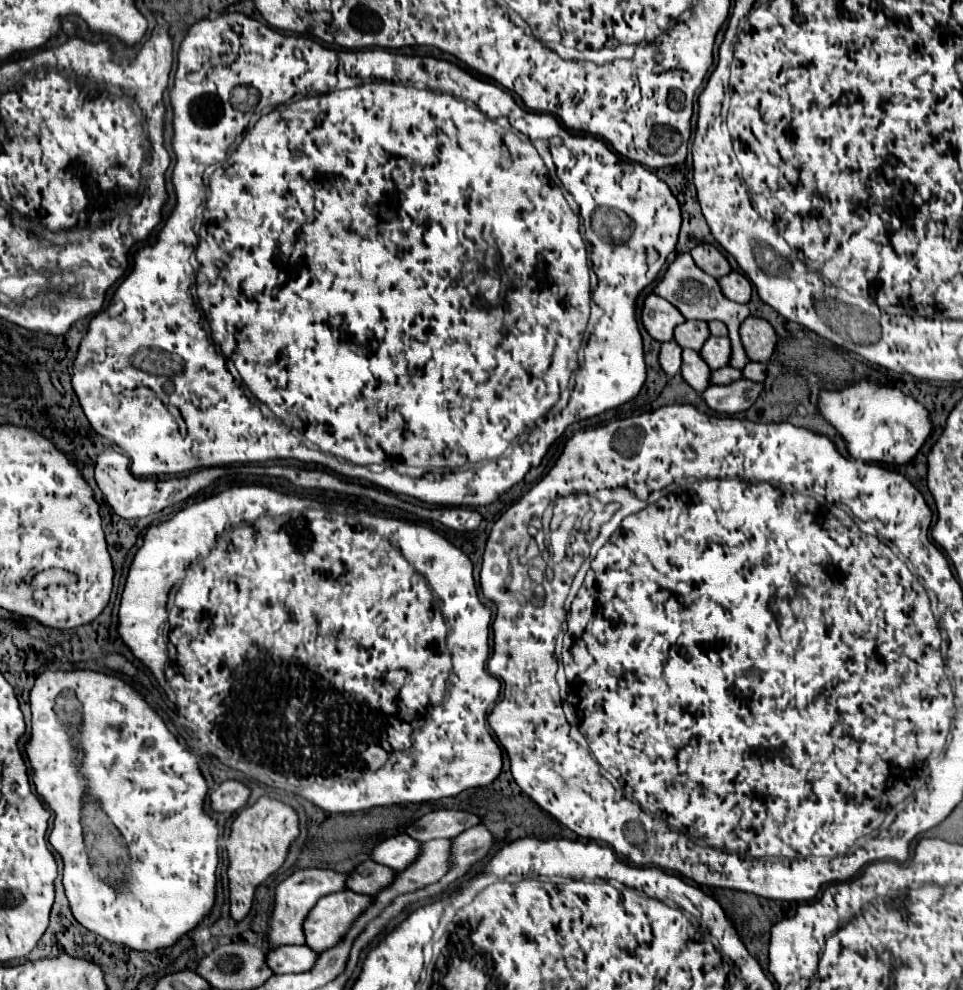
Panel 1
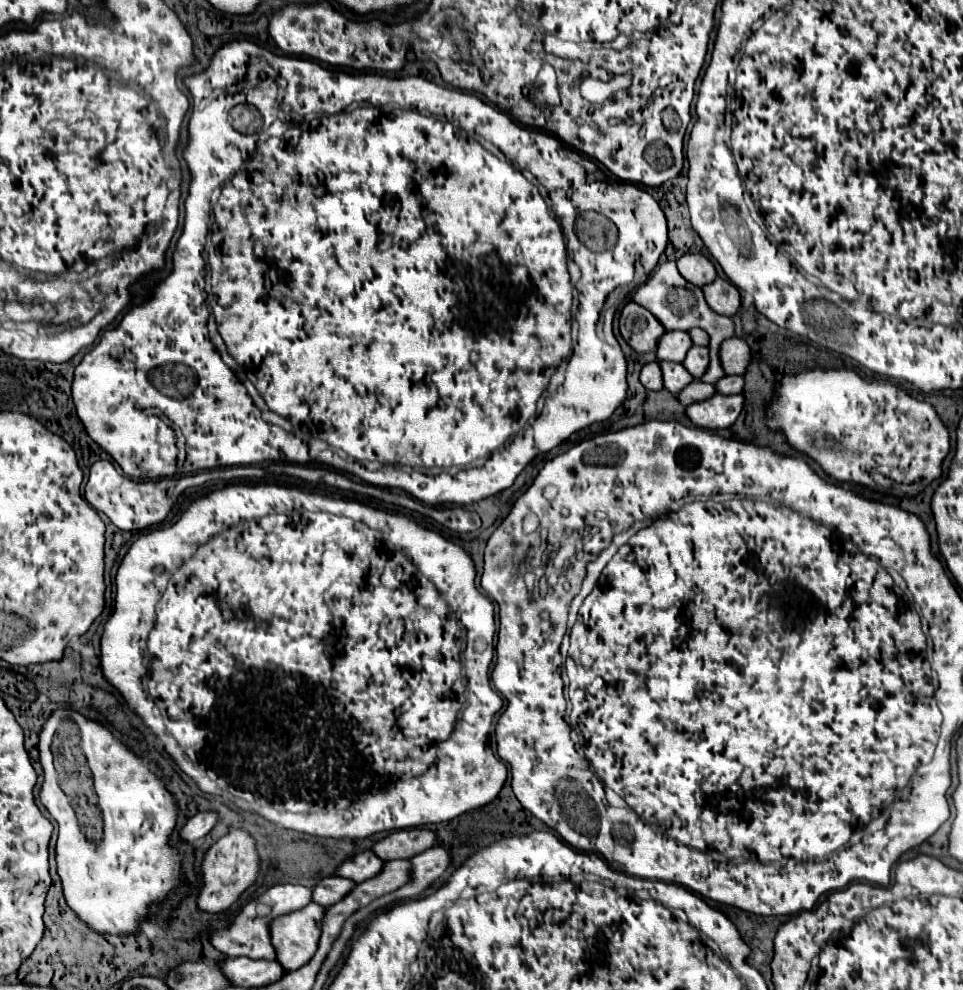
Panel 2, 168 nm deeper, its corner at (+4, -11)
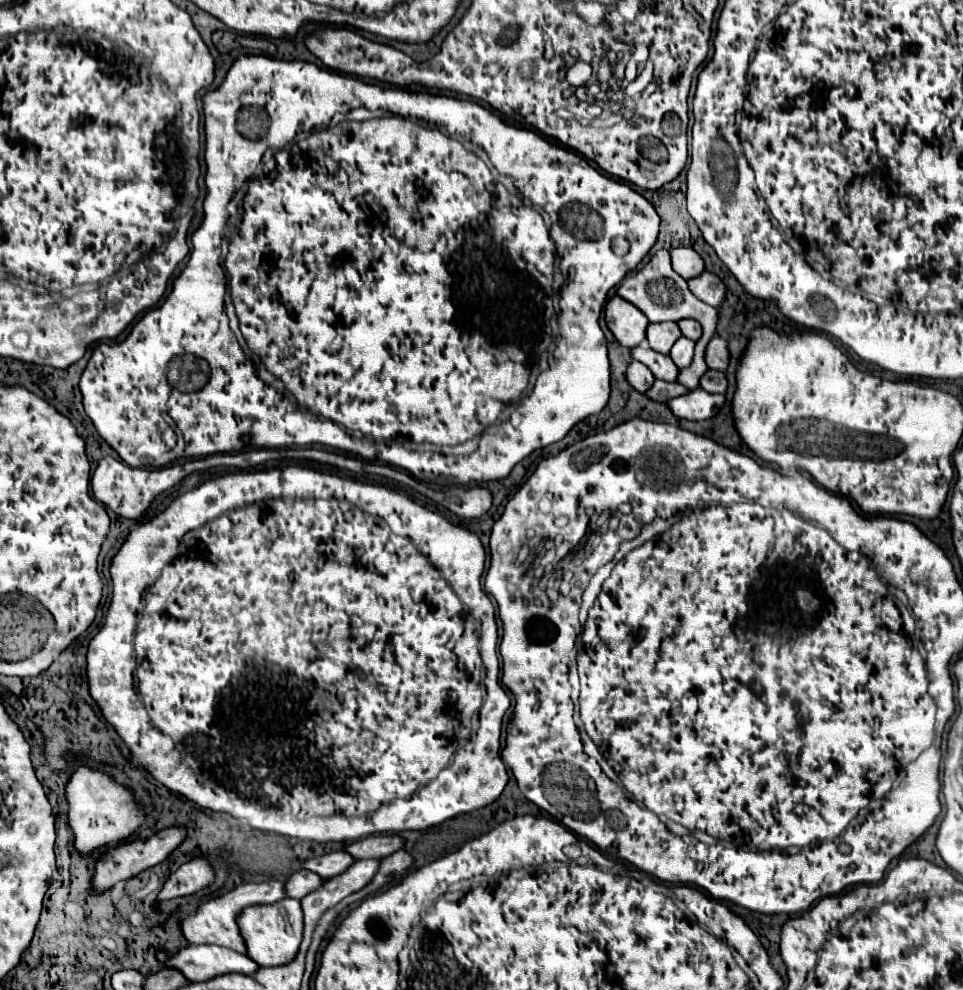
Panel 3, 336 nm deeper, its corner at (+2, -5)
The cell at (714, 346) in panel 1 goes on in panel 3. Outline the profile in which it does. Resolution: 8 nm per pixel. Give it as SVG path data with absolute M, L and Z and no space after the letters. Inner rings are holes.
M684 336L678 338L676 344L670 350L670 358L674 360L674 364L678 368L686 368L686 366L690 366L692 356L694 356L694 342L688 340L688 338L684 338Z

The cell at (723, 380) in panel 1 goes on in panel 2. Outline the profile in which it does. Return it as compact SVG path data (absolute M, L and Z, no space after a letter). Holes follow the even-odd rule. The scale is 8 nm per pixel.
M694 380L680 392L680 402L684 406L688 406L688 404L694 404L694 402L706 400L706 398L710 398L714 394L716 394L716 386L714 384L706 384L706 382Z

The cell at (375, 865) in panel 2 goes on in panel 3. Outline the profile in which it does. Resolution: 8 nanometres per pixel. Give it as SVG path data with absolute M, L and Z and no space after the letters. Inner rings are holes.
M330 852L318 858L308 858L302 862L304 870L310 870L314 874L318 874L320 878L332 878L334 874L342 874L342 870L346 870L346 866L350 866L350 862L354 862L346 852Z

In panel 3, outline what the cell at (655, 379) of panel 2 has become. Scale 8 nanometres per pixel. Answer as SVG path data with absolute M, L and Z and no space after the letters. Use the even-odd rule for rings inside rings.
M630 362L628 370L626 370L626 380L628 380L628 384L630 384L634 390L644 392L644 390L648 390L648 388L652 386L654 376L652 376L650 370L646 370L640 362Z

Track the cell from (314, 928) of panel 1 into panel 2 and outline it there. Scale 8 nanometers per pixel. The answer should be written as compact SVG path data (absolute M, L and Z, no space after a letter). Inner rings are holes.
M308 904L308 908L302 908L300 912L272 920L272 940L276 944L278 962L286 970L298 970L312 960L320 942L320 924L324 914L324 906Z

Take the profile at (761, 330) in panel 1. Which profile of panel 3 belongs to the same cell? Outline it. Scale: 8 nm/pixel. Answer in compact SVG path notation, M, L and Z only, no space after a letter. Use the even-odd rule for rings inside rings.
M714 336L708 346L706 346L706 366L710 370L720 370L724 372L728 368L728 346L726 346L726 340L720 338L720 336Z

